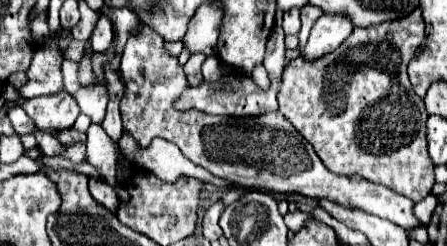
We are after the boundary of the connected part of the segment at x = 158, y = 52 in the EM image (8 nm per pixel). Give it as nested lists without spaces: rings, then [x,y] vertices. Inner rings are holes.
[[[141,26],[139,36],[127,40],[121,58],[121,76],[125,80],[125,96],[121,98],[123,130],[129,132],[141,148],[147,148],[153,138],[165,138],[181,148],[189,160],[197,160],[199,166],[211,174],[231,180],[237,186],[255,186],[277,194],[297,192],[315,200],[331,200],[343,208],[359,208],[379,218],[391,220],[397,226],[411,230],[425,226],[413,214],[413,202],[387,190],[385,186],[371,186],[361,178],[341,178],[331,174],[311,144],[293,128],[293,124],[279,112],[267,112],[259,116],[209,116],[199,110],[179,112],[173,108],[173,100],[189,86],[179,60],[163,50],[163,38],[155,30]]]

